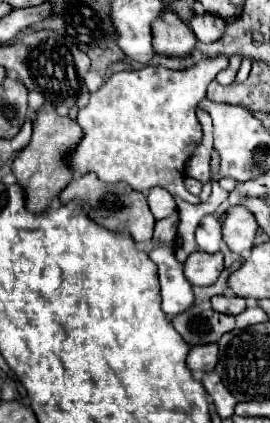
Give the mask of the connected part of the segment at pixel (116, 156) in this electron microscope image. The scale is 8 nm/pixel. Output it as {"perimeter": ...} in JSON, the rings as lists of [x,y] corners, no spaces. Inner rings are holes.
{"perimeter":[[[217,54],[215,58],[205,58],[187,70],[169,70],[165,66],[145,66],[141,70],[123,70],[91,94],[91,102],[79,110],[77,124],[83,128],[83,140],[69,156],[69,164],[77,176],[95,172],[103,182],[127,182],[137,192],[147,194],[151,186],[163,186],[171,194],[181,196],[185,202],[199,204],[201,200],[189,194],[183,186],[185,180],[185,164],[189,162],[193,150],[201,142],[201,124],[195,116],[197,104],[205,98],[209,82],[221,72],[229,68],[229,60],[225,54]]]}

